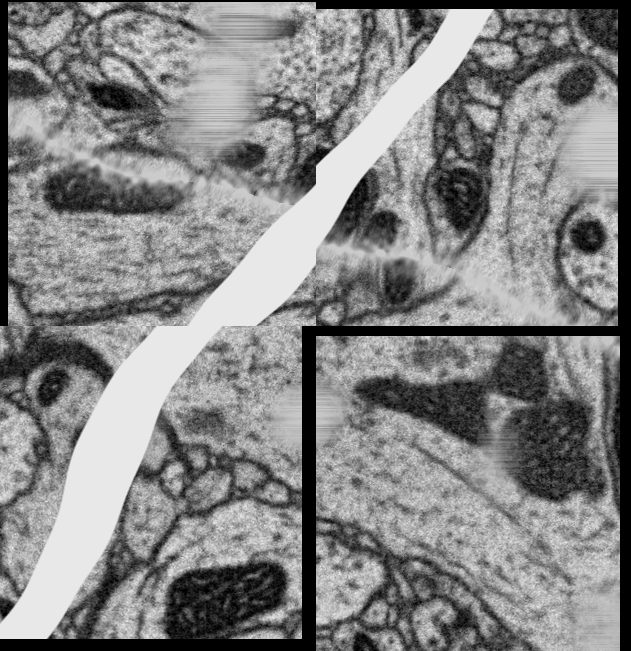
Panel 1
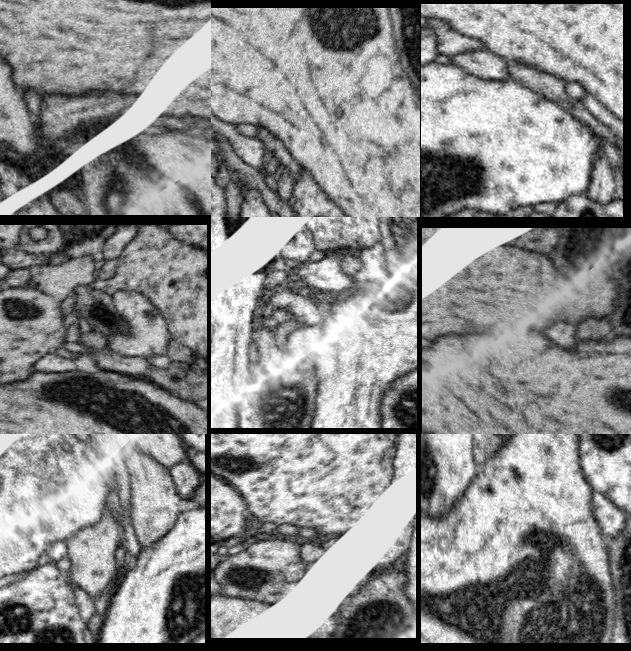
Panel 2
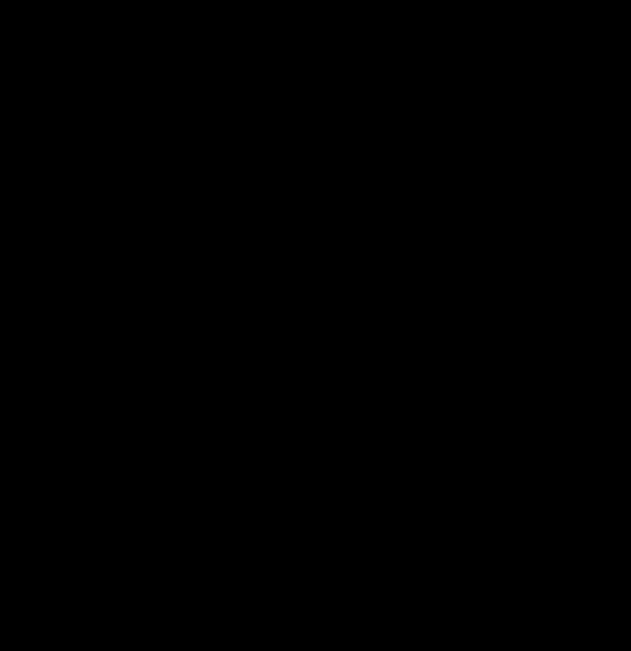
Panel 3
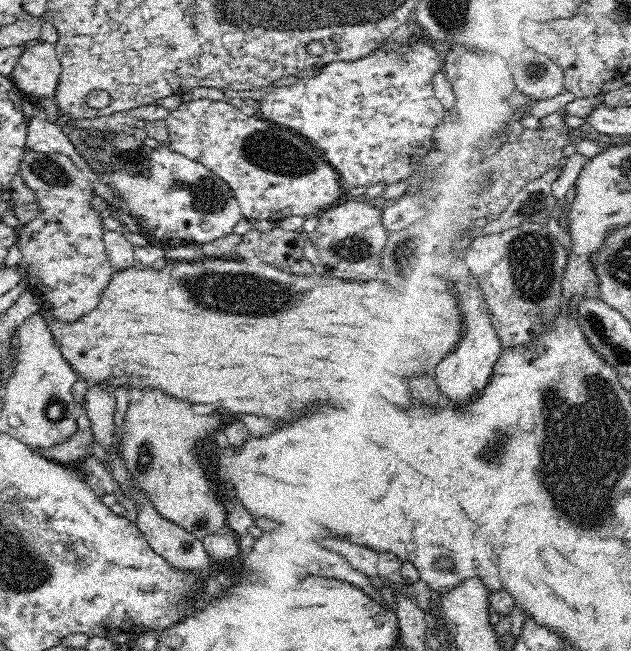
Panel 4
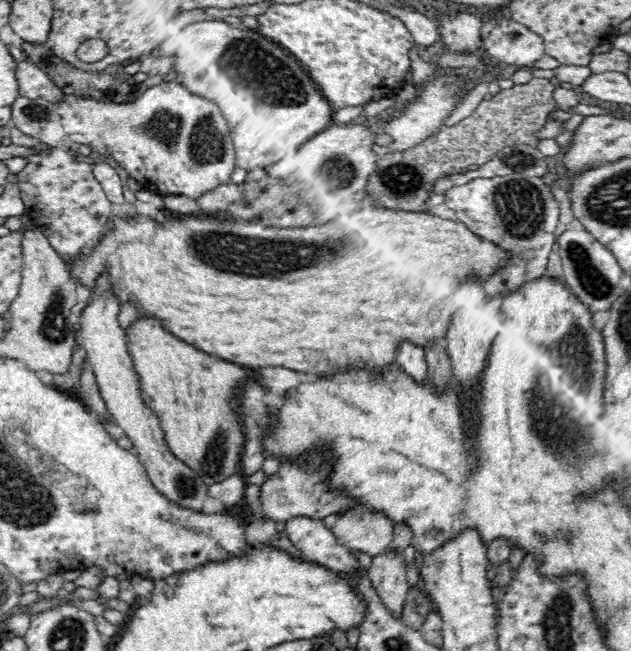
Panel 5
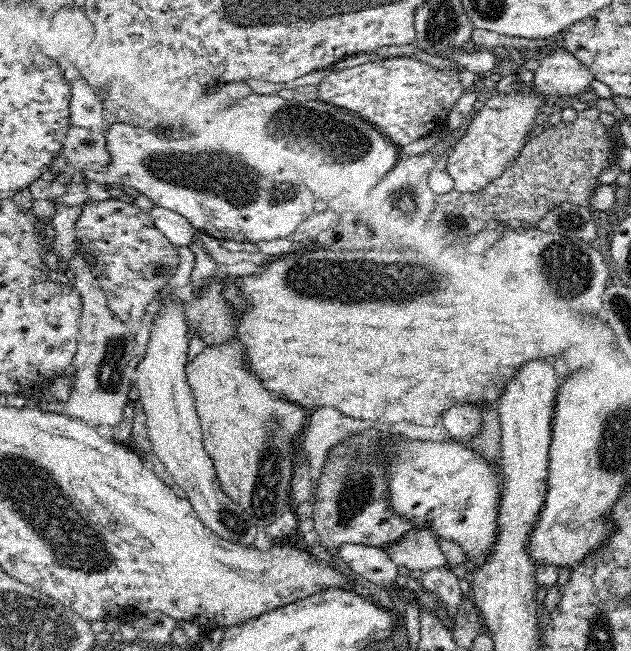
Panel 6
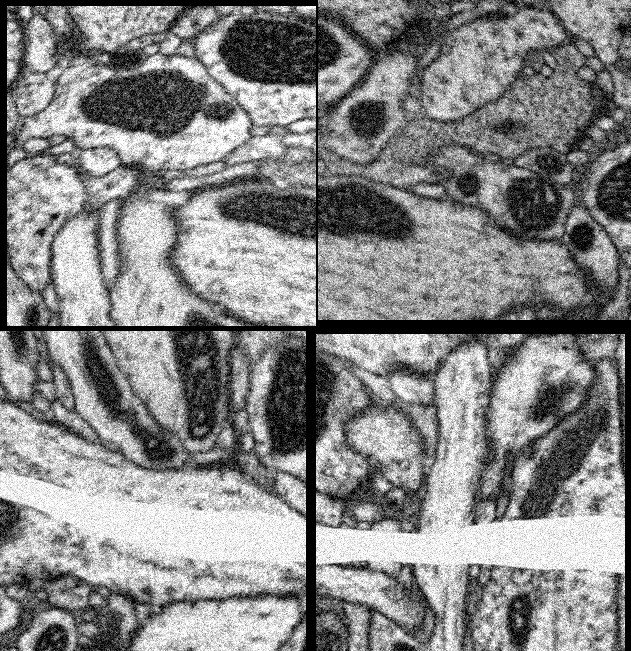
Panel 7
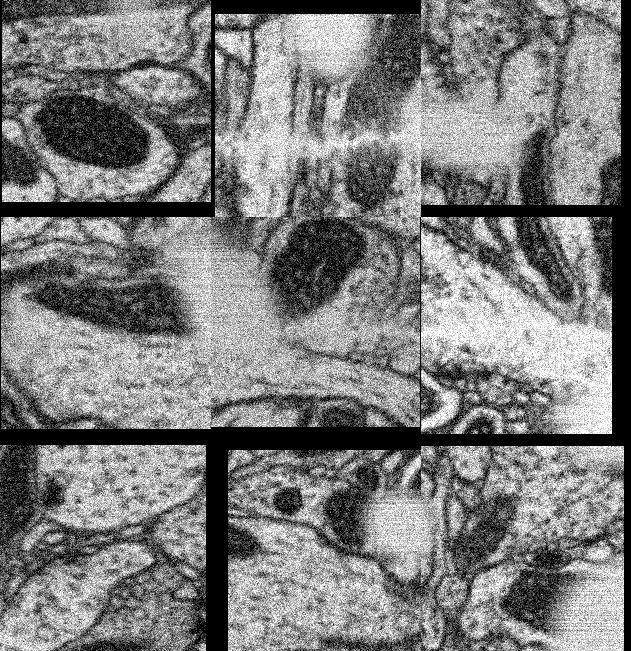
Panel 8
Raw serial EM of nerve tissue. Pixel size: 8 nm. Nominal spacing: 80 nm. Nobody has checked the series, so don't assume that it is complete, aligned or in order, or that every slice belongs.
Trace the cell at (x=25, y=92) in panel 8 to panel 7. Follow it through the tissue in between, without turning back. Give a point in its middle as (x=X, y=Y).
(x=198, y=18)

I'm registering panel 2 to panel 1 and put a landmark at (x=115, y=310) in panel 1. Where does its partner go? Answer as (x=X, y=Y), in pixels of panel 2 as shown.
(x=117, y=98)

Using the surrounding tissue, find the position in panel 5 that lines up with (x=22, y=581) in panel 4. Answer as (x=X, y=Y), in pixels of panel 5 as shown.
(x=23, y=511)

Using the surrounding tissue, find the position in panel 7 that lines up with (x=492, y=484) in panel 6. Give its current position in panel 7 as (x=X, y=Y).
(x=431, y=443)

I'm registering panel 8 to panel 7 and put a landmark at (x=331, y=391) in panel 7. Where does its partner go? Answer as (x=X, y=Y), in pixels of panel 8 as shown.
(x=346, y=257)

